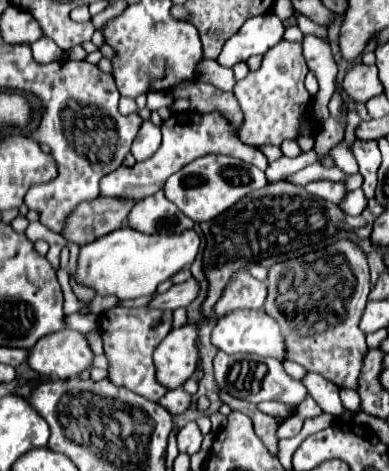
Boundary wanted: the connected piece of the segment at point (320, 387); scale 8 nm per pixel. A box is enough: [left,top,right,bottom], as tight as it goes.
[304,374,344,416]

